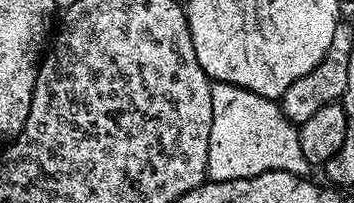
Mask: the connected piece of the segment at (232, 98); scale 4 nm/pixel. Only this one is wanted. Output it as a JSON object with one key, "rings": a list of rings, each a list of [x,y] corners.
{"rings":[[[223,81],[211,84],[212,91],[212,135],[208,139],[207,178],[211,181],[254,178],[270,170],[280,170],[291,176],[309,176],[312,166],[304,158],[299,139],[299,128],[287,120],[277,100],[261,97],[247,89],[229,85]]]}

